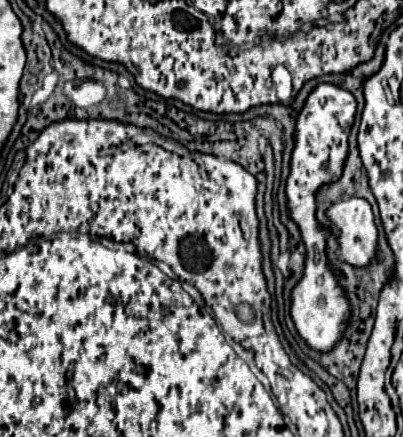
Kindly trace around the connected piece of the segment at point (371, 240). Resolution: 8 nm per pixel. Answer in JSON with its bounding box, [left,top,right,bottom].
[327,198,377,266]

